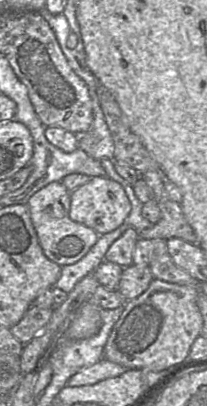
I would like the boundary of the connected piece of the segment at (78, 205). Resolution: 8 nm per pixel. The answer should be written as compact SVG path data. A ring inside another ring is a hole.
M92 177L88 183L78 187L70 194L70 219L83 224L99 235L116 230L131 212L131 203L121 184L108 177Z

